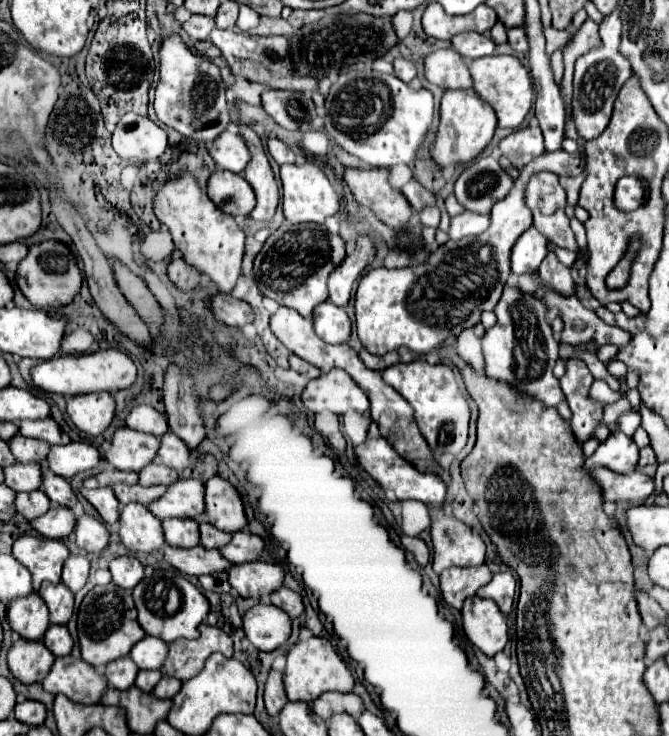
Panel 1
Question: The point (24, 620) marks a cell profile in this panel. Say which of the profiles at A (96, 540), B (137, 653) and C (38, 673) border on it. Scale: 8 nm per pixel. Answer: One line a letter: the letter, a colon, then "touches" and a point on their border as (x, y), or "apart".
A: apart
B: apart
C: touches (31, 639)

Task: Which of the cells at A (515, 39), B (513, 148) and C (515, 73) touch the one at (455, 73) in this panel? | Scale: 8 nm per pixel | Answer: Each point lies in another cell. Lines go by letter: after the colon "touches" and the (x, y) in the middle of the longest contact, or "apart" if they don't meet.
A: apart
B: apart
C: touches (470, 74)

